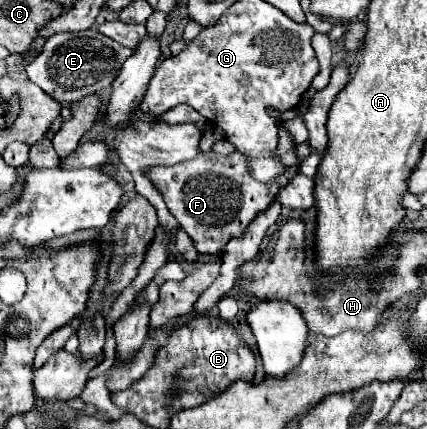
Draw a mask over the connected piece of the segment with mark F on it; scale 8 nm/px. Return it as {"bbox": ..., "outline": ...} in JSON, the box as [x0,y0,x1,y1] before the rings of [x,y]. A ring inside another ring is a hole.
{"bbox":[148,128,296,256],"outline":[[[280,128],[280,148],[276,156],[284,162],[286,170],[282,176],[266,182],[254,180],[248,172],[248,158],[240,152],[230,156],[222,156],[210,152],[210,168],[152,168],[148,176],[152,178],[154,186],[164,196],[164,202],[178,224],[188,232],[194,240],[194,246],[200,254],[216,256],[222,254],[224,246],[230,238],[238,238],[244,234],[246,226],[266,210],[278,196],[278,192],[294,178],[296,174],[296,154],[294,142],[290,134]]]}

